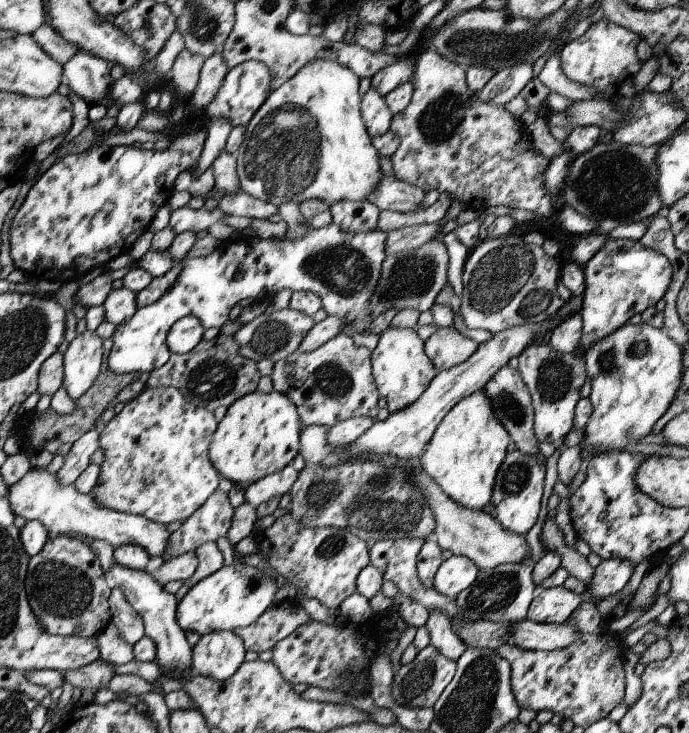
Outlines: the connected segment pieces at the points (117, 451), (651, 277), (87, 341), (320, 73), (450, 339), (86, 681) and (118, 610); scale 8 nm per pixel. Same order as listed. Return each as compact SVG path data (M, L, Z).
M146 387L138 398L134 398L134 400L130 400L125 404L122 412L115 415L99 435L99 449L104 452L105 458L101 465L100 483L89 494L93 496L95 502L100 507L111 509L112 511L139 515L162 525L168 525L178 520L184 523L219 488L220 475L209 460L209 447L217 427L218 424L216 423L214 413L204 408L193 406L190 402L187 402L184 396L182 396L180 389L173 387Z
M613 239L583 267L586 289L583 293L583 304L580 314L583 319L582 337L578 354L591 348L596 342L612 335L624 324L627 324L634 315L644 313L644 310L655 307L668 291L673 278L673 269L670 262L660 252L645 248L639 241L632 239Z
M95 332L78 334L63 356L63 386L76 401L97 381L105 363L104 340Z
M317 59L306 64L291 80L284 82L278 90L274 90L262 107L254 114L252 121L245 127L244 139L240 149L234 155L237 161L237 176L241 190L249 196L274 205L295 203L300 206L308 200L323 201L329 208L341 201L361 202L367 201L370 193L377 188L383 180L384 174L380 169L380 157L372 145L371 137L366 131L361 118L360 78L352 70L337 64L336 61Z
M454 327L438 328L425 341L425 354L438 372L465 362L477 351L479 344L462 336Z
M103 659L96 660L83 668L65 671L64 681L76 689L103 689L108 688L110 680L115 676L115 666Z
M114 588L110 609L113 610L111 622L124 641L132 646L136 645L145 636L145 627L140 614L128 603L120 588Z

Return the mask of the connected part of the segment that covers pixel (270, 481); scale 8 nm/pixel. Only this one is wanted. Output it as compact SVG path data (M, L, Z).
M288 464L282 471L270 474L257 482L245 487L245 502L252 508L258 509L264 502L274 496L282 497L291 491L294 482L297 482L299 472L293 464Z

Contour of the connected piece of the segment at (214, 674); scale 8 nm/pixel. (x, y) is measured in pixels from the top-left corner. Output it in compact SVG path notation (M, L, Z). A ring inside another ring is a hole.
M232 631L202 636L192 650L192 671L219 682L229 680L240 669L247 653L243 641Z

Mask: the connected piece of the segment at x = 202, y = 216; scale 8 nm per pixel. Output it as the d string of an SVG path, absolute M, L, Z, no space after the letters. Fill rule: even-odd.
M187 205L183 208L172 211L169 228L174 235L181 233L198 233L202 230L208 230L210 226L220 223L226 216L220 209L208 211L205 208L195 210Z

